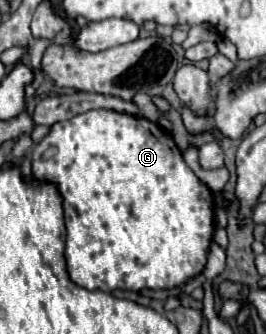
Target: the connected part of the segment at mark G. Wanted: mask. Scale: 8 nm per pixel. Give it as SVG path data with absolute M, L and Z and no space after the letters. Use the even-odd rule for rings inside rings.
M97 109L87 111L81 115L75 115L69 121L55 123L49 133L43 137L41 143L33 147L33 179L39 183L53 183L63 199L63 211L65 211L65 225L67 225L67 247L65 247L65 261L67 261L67 273L69 279L85 289L99 289L99 291L141 291L141 289L165 289L165 287L181 287L189 279L193 279L199 269L205 269L207 265L207 253L211 247L211 241L215 237L215 195L209 191L209 187L189 169L189 165L183 161L183 155L179 155L179 149L173 141L173 137L159 127L159 123L151 123L143 117ZM55 145L59 151L53 159L41 161L43 151Z

